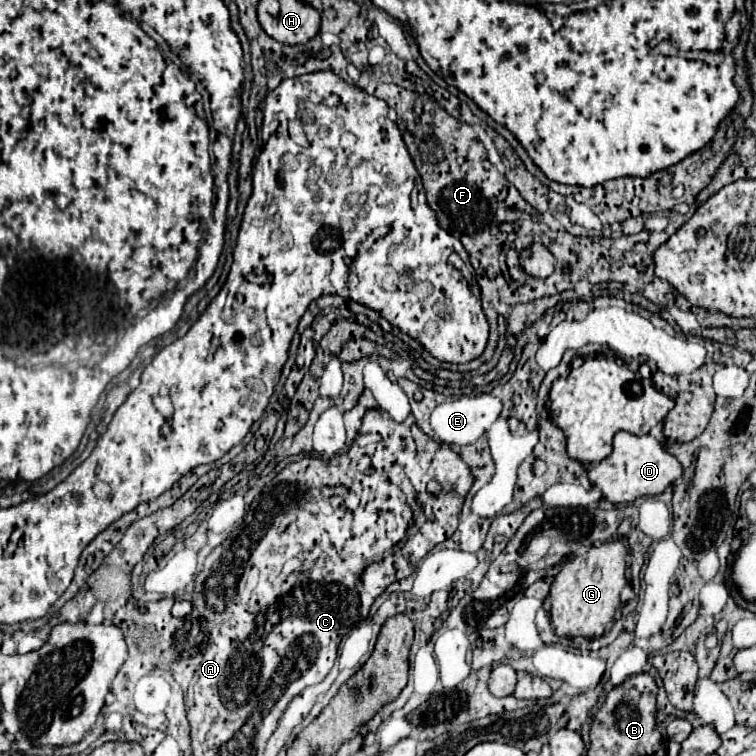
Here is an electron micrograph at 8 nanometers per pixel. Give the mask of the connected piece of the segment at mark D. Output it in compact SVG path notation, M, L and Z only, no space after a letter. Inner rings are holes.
M618 431L614 435L612 453L590 469L588 479L594 487L602 491L602 497L614 505L632 503L644 495L660 495L672 481L682 475L682 465L672 457L660 441L652 435L632 435L628 431Z

